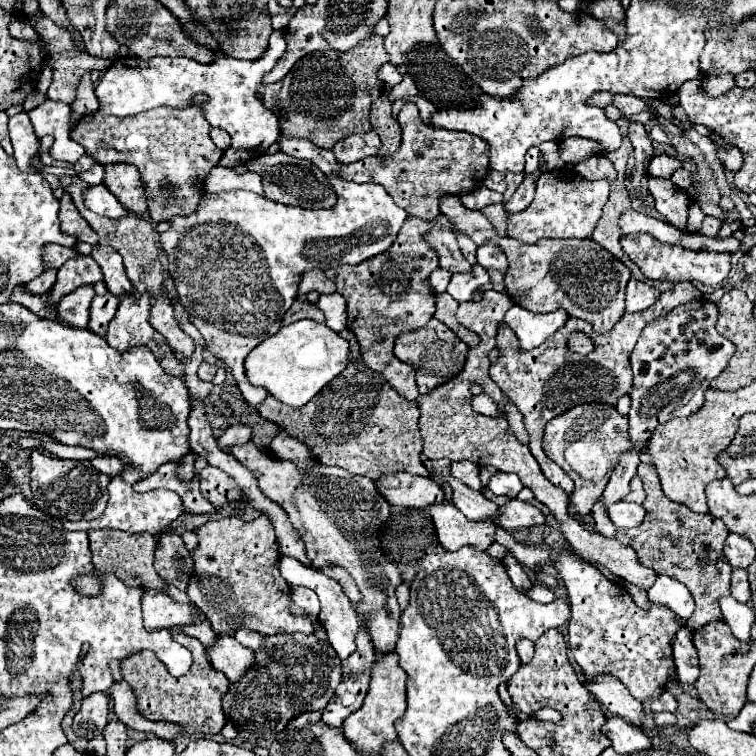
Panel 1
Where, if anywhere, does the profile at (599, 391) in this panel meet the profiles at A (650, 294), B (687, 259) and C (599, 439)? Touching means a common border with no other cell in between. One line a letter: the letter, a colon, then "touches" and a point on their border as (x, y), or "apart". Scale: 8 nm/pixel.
A: touches (644, 308)
B: touches (684, 280)
C: touches (543, 435)

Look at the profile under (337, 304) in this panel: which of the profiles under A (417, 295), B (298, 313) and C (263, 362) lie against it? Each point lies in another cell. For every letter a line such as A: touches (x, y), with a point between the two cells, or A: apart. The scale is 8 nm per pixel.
A: touches (346, 306)
B: touches (321, 312)
C: touches (331, 328)

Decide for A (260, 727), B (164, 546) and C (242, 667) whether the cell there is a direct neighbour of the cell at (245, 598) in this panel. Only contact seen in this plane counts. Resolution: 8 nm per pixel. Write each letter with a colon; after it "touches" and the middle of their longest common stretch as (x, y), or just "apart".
A: touches (291, 632)
B: touches (192, 572)
C: touches (226, 633)

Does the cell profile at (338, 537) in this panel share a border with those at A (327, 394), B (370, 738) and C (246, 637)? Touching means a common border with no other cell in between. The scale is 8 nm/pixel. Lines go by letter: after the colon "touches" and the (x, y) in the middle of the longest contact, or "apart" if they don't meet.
A: touches (347, 470)
B: touches (385, 654)
C: apart

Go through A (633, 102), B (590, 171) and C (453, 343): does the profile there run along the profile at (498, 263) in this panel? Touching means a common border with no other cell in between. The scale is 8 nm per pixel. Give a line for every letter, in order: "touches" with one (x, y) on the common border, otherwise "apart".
A: apart
B: apart
C: apart

